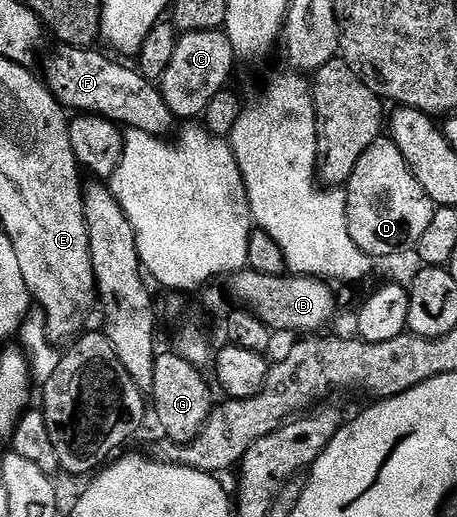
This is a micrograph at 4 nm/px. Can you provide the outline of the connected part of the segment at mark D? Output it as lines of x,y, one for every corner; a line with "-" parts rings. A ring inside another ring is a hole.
385,136
359,156
359,164
351,172
344,195
351,240
374,260
405,254
408,250
410,253
419,244
419,236
431,225
435,209
419,180
415,180
407,160
403,160
403,152

